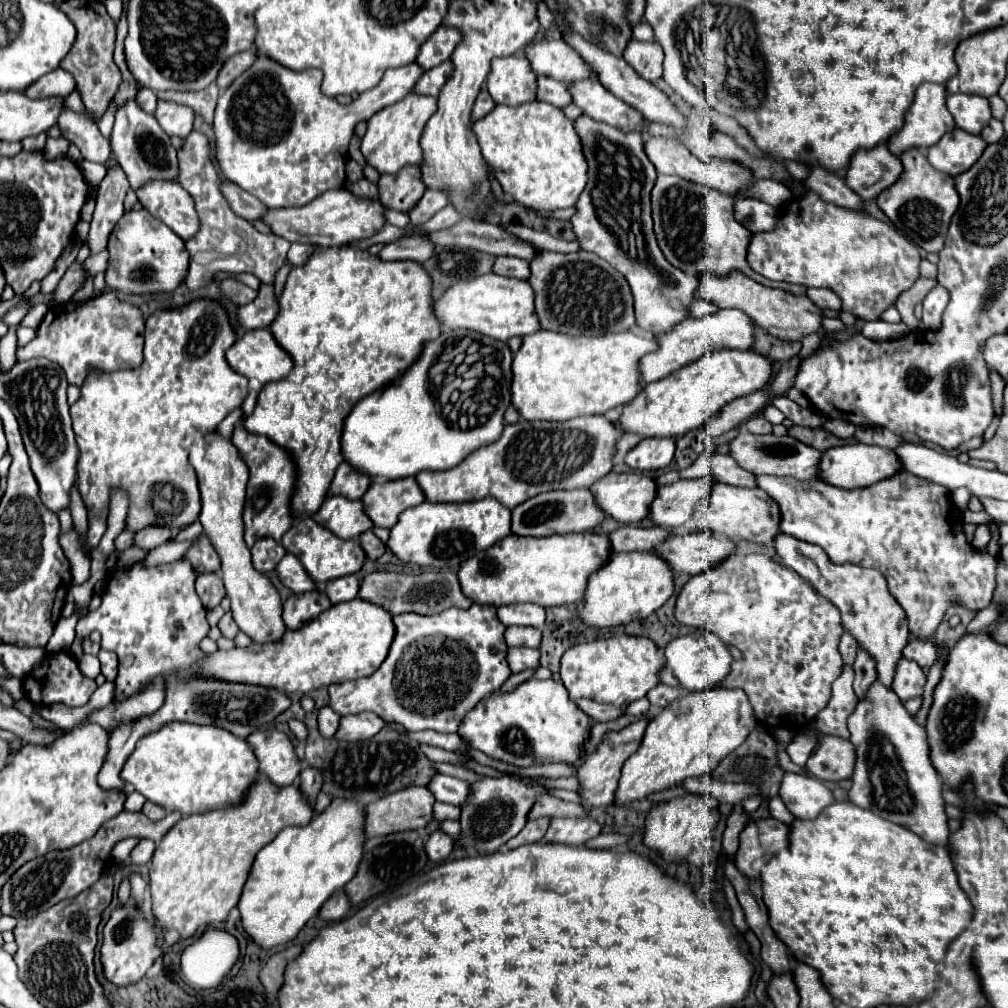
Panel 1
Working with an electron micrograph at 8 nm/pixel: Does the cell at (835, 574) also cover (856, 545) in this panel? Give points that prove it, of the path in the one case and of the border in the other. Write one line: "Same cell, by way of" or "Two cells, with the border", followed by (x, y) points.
Two cells, with the border (795, 537), (796, 539), (822, 547), (832, 563), (837, 563), (838, 565), (859, 565), (866, 569), (879, 571), (886, 578), (890, 593)

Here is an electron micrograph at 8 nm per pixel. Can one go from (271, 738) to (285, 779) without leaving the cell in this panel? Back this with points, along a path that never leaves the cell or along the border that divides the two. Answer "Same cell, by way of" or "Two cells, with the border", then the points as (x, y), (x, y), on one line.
Same cell, by way of (273, 775)

